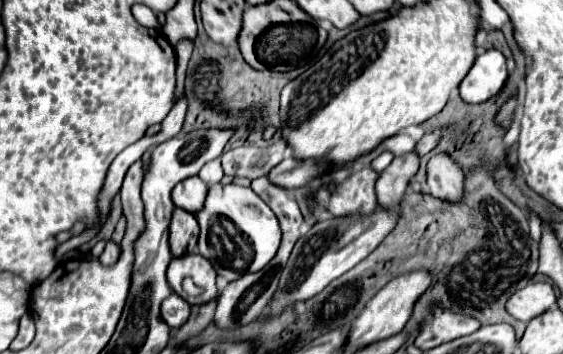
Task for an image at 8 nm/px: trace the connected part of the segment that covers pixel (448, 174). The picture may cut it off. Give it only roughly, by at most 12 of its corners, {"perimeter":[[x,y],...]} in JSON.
{"perimeter":[[447,154],[429,160],[427,186],[443,202],[463,200],[463,172]]}

